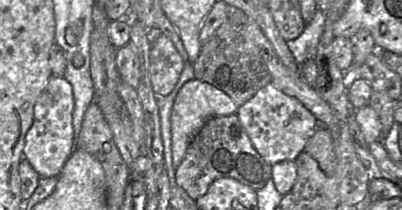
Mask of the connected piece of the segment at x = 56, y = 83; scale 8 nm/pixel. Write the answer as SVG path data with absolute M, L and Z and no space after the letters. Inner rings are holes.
M52 75L34 106L34 118L25 136L23 158L40 178L58 177L75 149L73 130L74 97L71 84L63 76Z

